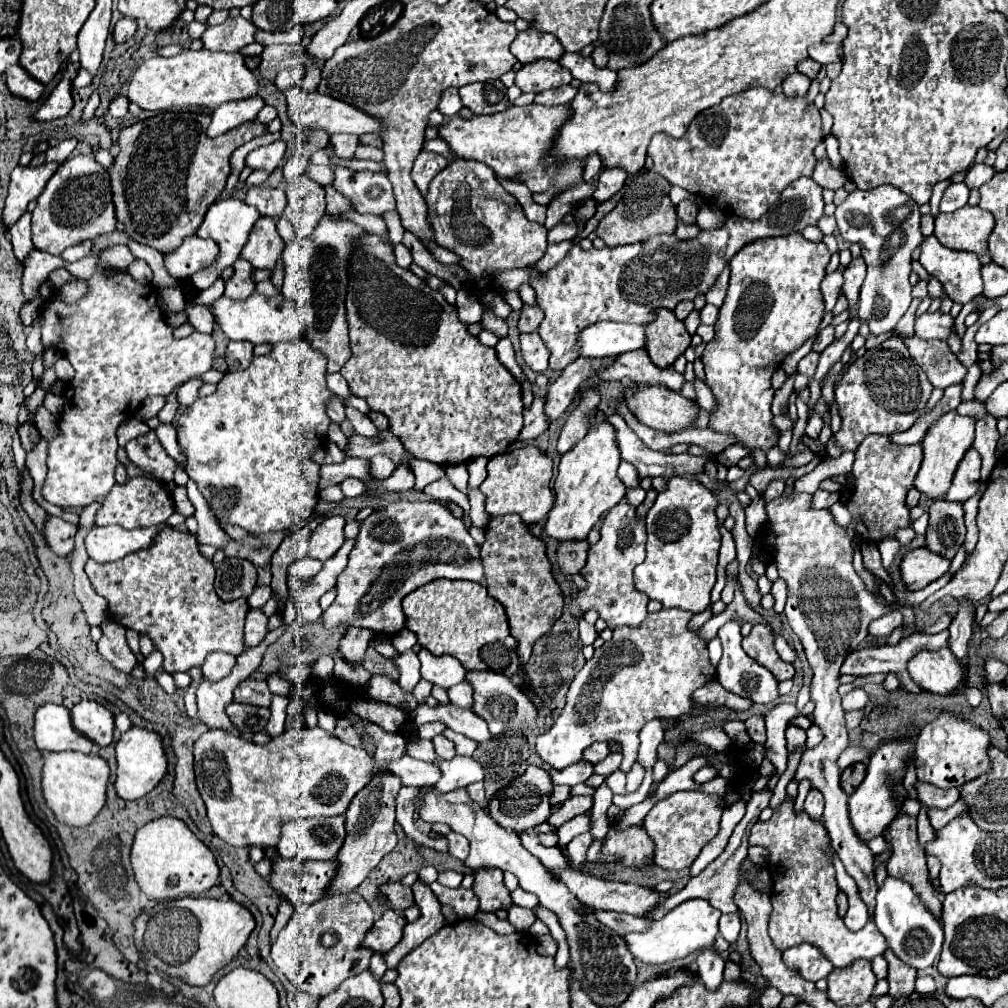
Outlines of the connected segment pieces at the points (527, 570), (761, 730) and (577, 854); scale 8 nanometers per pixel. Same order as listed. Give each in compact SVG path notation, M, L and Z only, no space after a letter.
M492 517L486 529L486 541L482 545L482 561L486 573L486 589L506 609L510 633L518 641L516 653L522 667L524 661L530 659L536 639L550 631L556 617L560 617L564 605L560 587L552 577L552 567L546 557L546 545L542 539L534 537L528 531L520 517Z
M756 715L756 721L748 721L746 731L748 731L748 735L752 737L752 741L756 741L756 743L764 743L764 741L766 741L764 715Z
M582 833L582 835L576 835L570 843L568 843L568 855L572 859L572 863L576 865L582 865L584 863L584 853L588 849L588 845L592 843L592 835L590 833Z

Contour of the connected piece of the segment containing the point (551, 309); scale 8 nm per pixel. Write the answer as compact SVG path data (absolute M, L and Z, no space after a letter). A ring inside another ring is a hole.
M800 177L790 183L780 201L768 209L758 221L748 221L736 215L728 215L724 227L714 231L702 231L696 239L680 241L676 235L660 235L644 243L604 247L584 251L574 245L568 255L542 279L532 281L538 307L544 311L540 325L540 337L550 351L550 369L562 371L576 359L572 345L578 329L584 329L596 321L622 321L646 325L654 319L654 309L674 309L682 299L694 299L698 293L706 293L714 279L722 273L730 257L744 247L744 243L788 235L802 231L808 225L816 225L824 215L822 187L812 177Z

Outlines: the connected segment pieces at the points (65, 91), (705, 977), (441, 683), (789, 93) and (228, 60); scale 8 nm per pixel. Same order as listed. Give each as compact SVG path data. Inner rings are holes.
M80 61L68 63L62 79L58 81L58 85L50 93L50 97L34 113L36 121L50 121L50 119L60 119L60 117L68 115L68 111L74 105L72 103L72 79L78 75L78 69L80 69Z
M704 949L698 955L698 975L708 991L716 991L722 985L724 959L714 949Z
M422 649L418 653L418 657L422 663L422 669L420 669L422 679L426 679L442 689L450 689L452 685L462 683L466 677L466 669L460 665L458 659L454 659L450 655L436 657L428 649Z
M794 73L792 77L784 79L782 87L784 87L786 97L804 97L808 87L810 87L810 79L806 75L802 75L802 73Z
M182 51L176 57L152 57L144 61L130 85L126 97L142 109L152 111L199 111L199 107L216 109L226 101L246 99L258 93L258 81L244 65L240 53L226 51Z

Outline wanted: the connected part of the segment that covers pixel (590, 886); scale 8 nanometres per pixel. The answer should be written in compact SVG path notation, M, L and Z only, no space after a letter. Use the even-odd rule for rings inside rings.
M570 867L564 871L554 871L554 875L570 889L572 895L576 895L584 905L590 905L592 909L602 909L602 911L622 911L622 913L630 913L636 917L644 917L648 913L652 913L654 909L658 909L668 897L670 893L660 893L656 889L648 889L636 883L614 883L614 881L604 881L586 873L578 873L572 871Z

